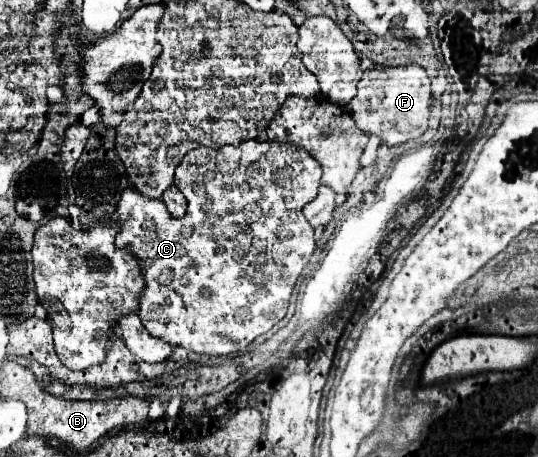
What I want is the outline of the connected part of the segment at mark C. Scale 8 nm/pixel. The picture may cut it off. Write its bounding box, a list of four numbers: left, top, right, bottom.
[116,139,322,355]

